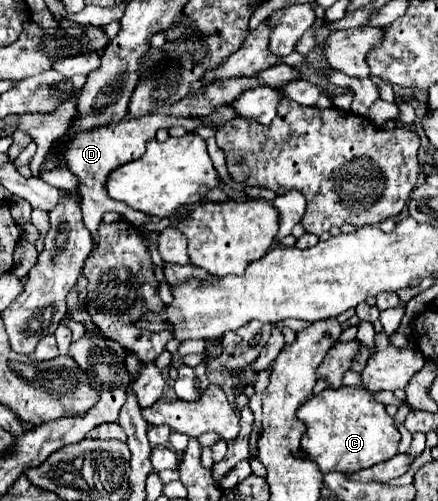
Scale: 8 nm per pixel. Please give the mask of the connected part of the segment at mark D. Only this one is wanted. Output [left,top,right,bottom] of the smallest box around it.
[54,105,236,235]

